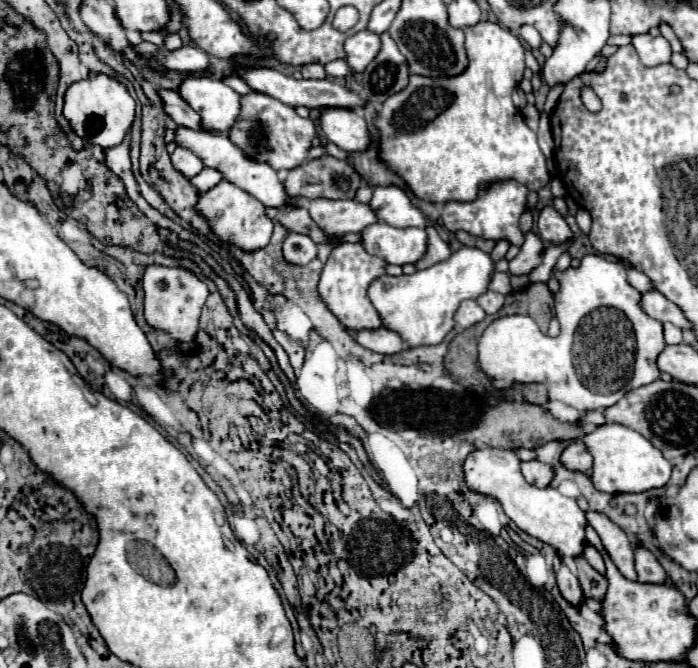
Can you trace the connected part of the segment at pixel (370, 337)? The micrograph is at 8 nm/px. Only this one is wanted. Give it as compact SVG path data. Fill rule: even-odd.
M376 328L376 330L360 330L356 334L356 340L368 348L368 350L374 350L378 354L398 354L398 352L404 352L408 350L408 342L404 342L400 338L400 334L396 334L394 330L388 330L388 328Z

